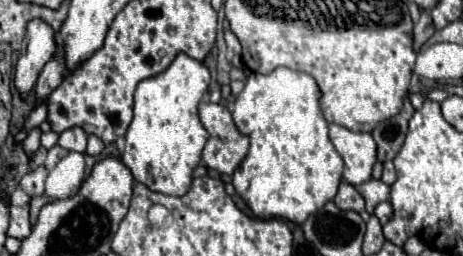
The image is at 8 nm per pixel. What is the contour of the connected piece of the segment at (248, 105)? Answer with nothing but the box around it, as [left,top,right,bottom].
[232,68,344,224]

